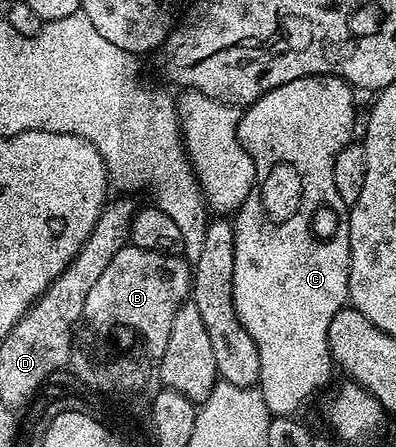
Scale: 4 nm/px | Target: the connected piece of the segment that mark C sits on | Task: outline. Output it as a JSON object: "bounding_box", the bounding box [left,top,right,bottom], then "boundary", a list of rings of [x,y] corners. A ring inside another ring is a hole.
{"bounding_box":[232,75,355,415],"boundary":[[[323,75],[321,77],[301,77],[292,83],[284,83],[272,91],[268,91],[260,99],[241,110],[238,119],[238,138],[246,149],[246,154],[254,161],[254,186],[244,199],[242,208],[237,210],[232,224],[234,227],[234,266],[232,267],[232,299],[236,307],[236,315],[252,335],[256,347],[260,351],[260,379],[258,385],[262,398],[271,415],[294,415],[298,408],[325,383],[332,370],[330,344],[328,343],[328,327],[332,319],[341,309],[347,308],[350,295],[350,215],[348,206],[340,194],[336,192],[336,183],[332,179],[332,167],[336,163],[336,155],[344,146],[351,144],[354,133],[354,96],[355,90],[341,77]]]}

